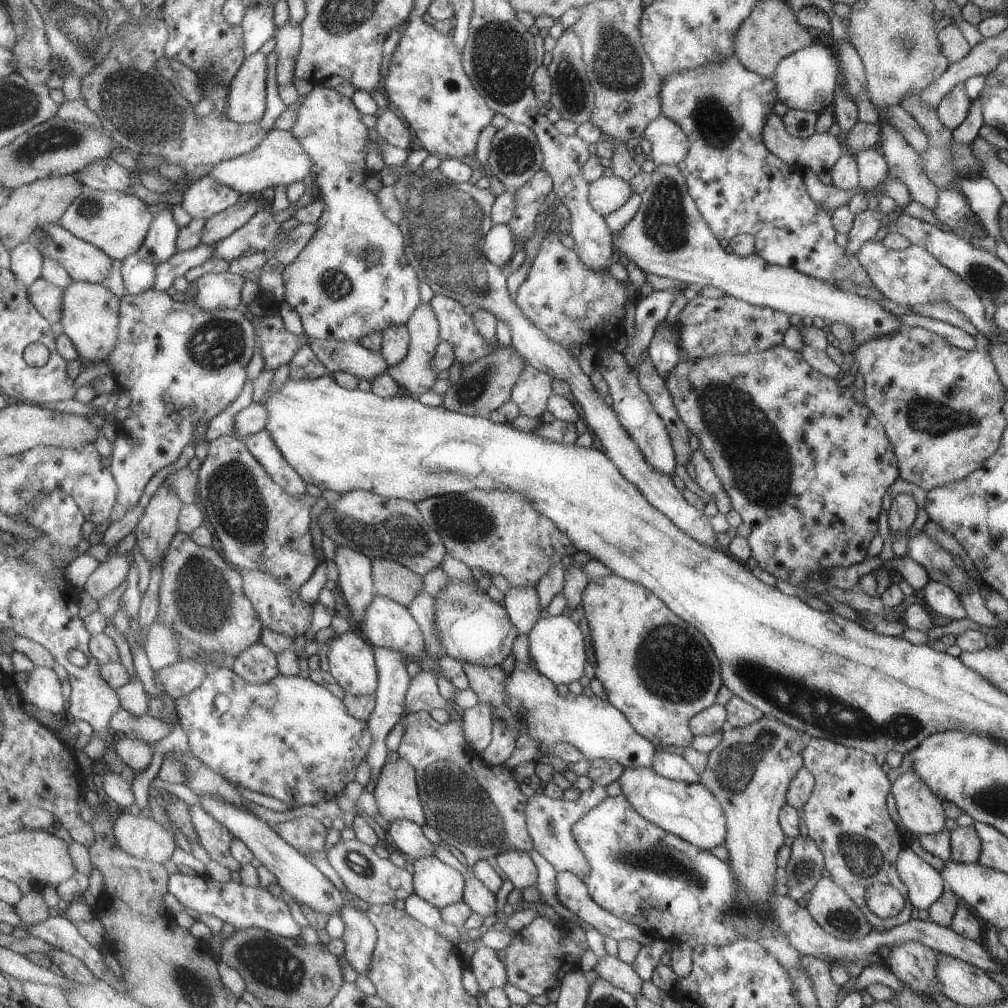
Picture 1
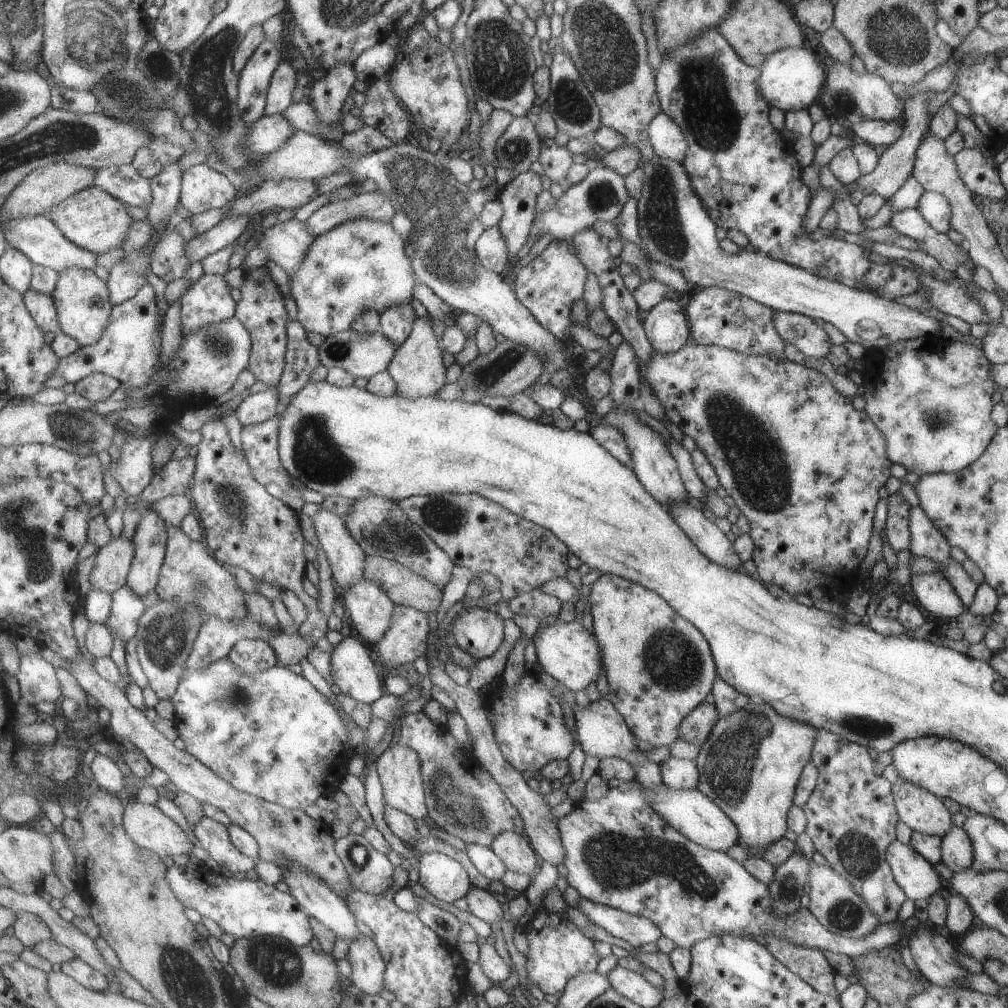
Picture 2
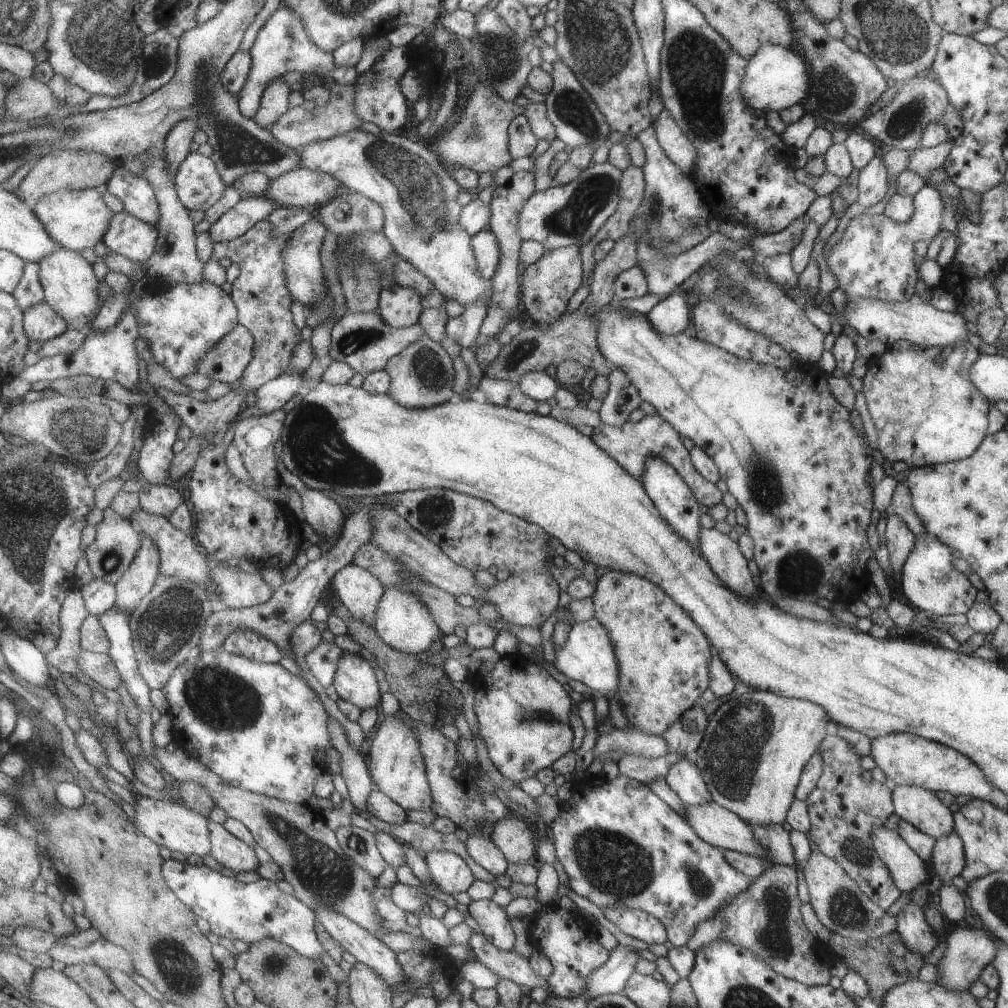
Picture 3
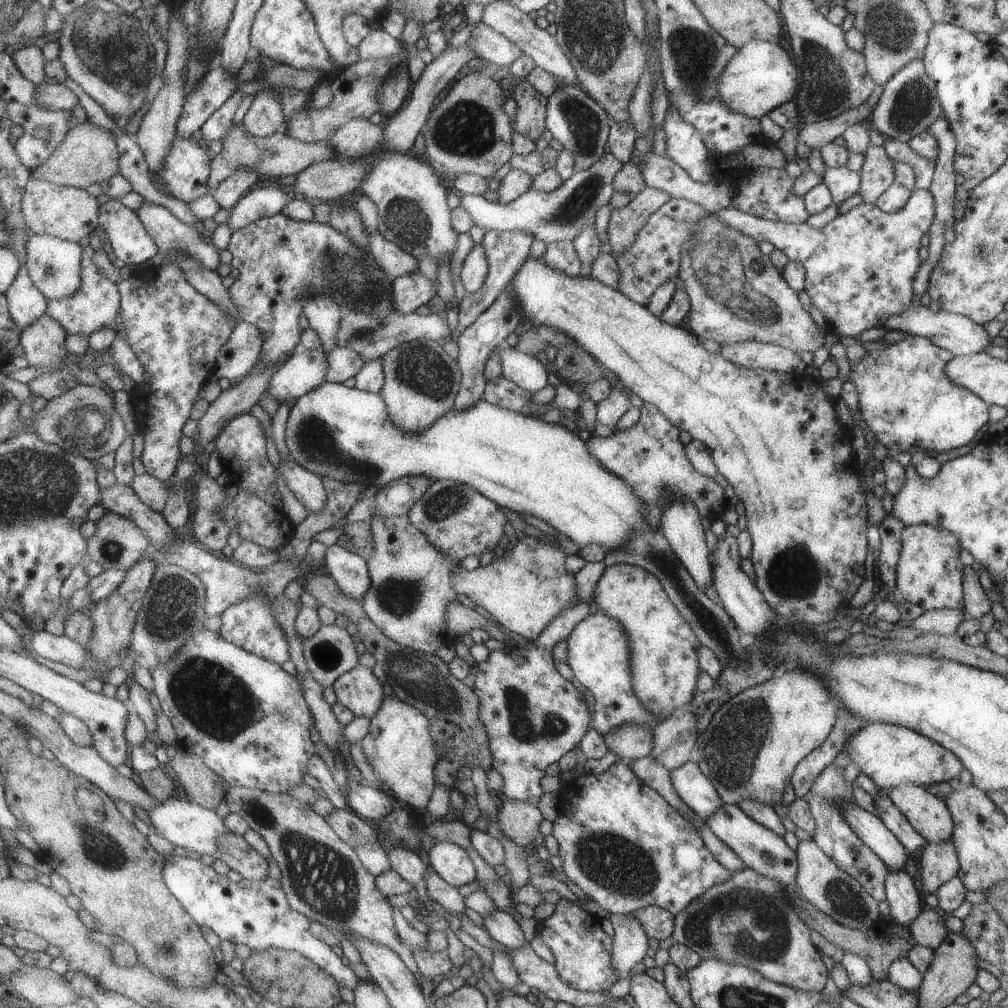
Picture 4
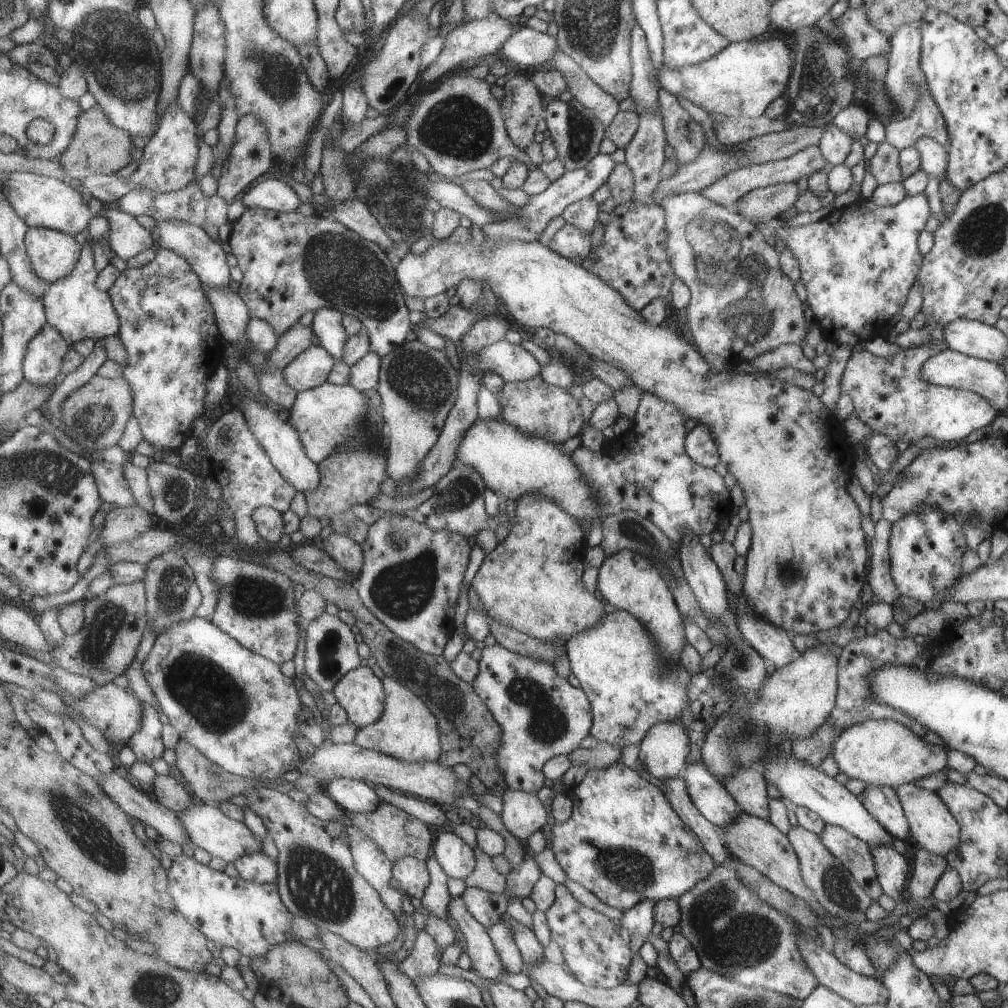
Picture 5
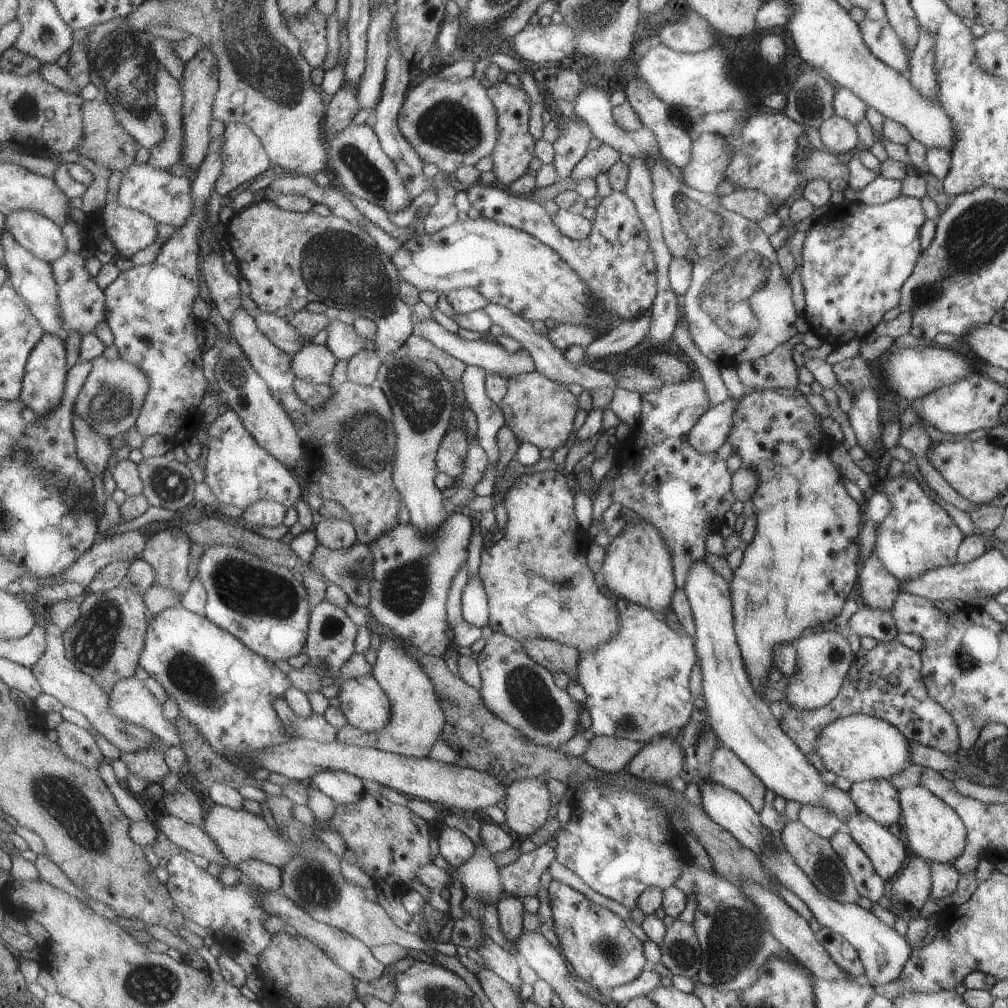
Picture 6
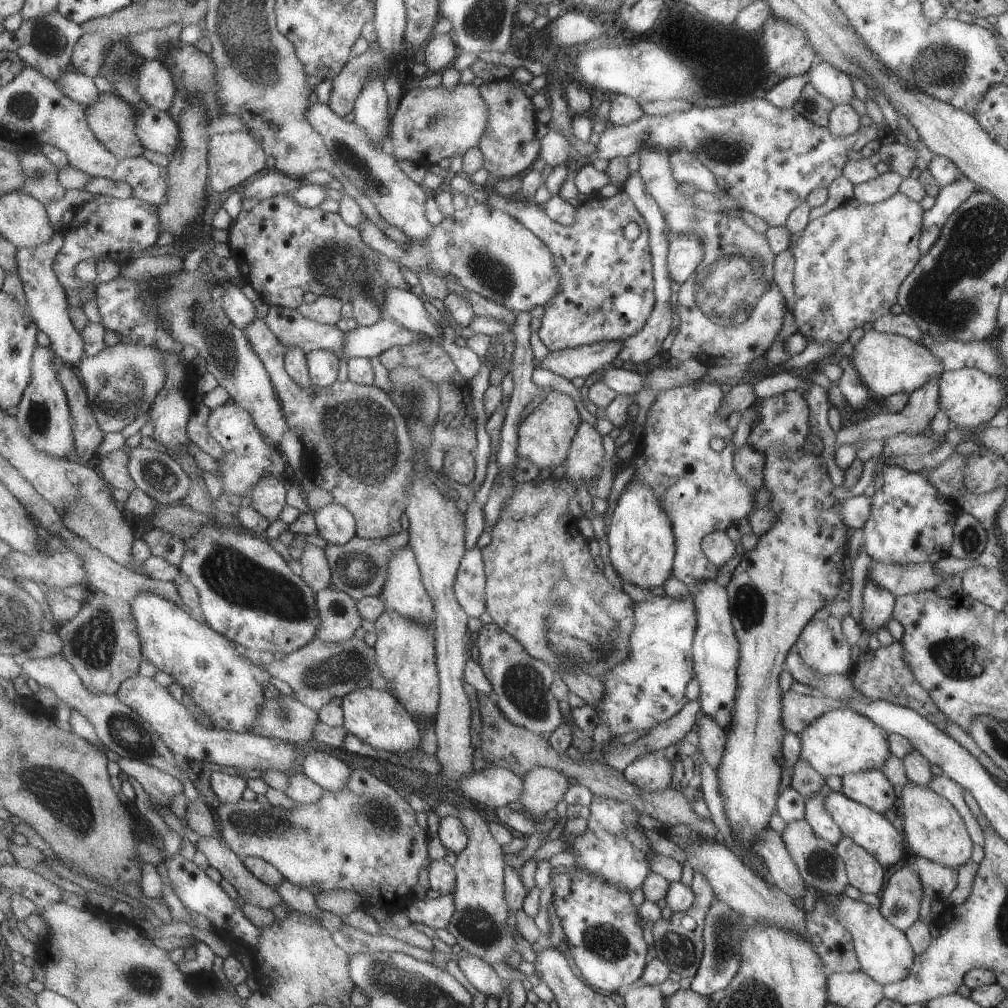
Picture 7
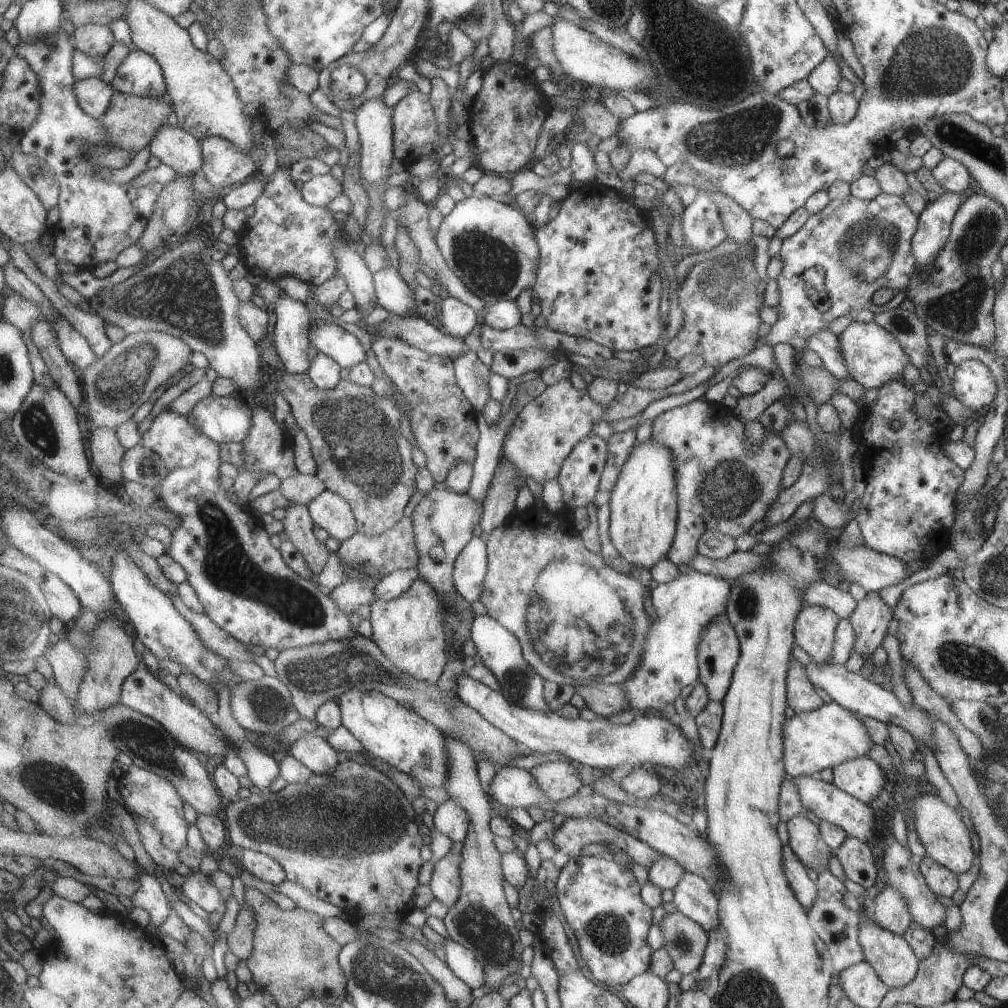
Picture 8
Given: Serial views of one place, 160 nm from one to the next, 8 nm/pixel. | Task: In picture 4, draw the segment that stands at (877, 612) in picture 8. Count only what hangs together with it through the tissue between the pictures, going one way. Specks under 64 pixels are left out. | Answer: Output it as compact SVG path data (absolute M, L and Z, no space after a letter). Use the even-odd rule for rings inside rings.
M891 514L886 515L877 526L880 550L876 565L883 584L891 592L895 592L896 588L896 565L902 547L900 536L903 527L904 524Z

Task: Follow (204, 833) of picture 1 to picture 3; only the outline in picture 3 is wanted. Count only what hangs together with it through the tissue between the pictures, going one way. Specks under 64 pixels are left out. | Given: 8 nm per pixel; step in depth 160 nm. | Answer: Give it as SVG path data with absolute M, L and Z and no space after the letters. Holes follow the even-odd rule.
M209 820L209 826L212 834L211 854L221 866L236 873L256 871L259 868L255 847L231 834L224 824Z

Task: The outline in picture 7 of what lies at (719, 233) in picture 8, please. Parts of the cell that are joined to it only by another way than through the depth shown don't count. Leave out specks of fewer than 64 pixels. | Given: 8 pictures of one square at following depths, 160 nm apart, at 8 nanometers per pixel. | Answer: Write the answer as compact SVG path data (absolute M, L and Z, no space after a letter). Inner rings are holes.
M688 235L670 237L666 256L666 269L670 279L681 284L697 268L701 260L701 245Z

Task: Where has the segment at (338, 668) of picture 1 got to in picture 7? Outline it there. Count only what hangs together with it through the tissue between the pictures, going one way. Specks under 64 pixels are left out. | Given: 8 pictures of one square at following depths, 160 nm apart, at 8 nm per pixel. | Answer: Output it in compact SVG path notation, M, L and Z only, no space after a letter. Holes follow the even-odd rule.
M363 687L342 697L347 730L379 750L405 754L409 750L421 749L423 729L416 718L403 706L389 689Z

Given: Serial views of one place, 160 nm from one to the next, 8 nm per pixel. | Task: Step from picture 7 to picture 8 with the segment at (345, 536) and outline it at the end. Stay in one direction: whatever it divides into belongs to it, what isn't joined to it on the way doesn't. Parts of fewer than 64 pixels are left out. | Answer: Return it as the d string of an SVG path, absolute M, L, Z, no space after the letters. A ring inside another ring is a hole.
M325 490L308 505L308 508L315 525L327 530L331 537L341 542L359 533L352 505L341 494Z

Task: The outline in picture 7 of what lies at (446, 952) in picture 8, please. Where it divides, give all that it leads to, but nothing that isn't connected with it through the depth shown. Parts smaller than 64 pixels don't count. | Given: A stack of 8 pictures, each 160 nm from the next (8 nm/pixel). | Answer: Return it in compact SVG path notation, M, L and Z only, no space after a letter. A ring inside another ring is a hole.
M470 954L468 957L462 957L459 964L462 972L477 990L485 996L499 997L505 990L506 983L497 976L495 968L485 959Z

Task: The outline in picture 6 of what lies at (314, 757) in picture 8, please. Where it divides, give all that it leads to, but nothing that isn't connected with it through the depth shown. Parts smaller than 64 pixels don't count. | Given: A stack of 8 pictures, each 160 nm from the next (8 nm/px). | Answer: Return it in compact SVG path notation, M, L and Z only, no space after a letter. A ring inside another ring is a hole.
M323 771L312 783L339 805L357 804L366 793L362 778L343 771Z

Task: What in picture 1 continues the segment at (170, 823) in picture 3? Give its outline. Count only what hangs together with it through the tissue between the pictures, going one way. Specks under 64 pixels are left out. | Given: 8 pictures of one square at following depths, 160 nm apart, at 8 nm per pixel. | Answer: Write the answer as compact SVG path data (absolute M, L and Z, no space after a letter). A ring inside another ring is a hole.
M123 814L115 820L114 829L121 848L152 863L165 864L177 848L172 832L152 816Z

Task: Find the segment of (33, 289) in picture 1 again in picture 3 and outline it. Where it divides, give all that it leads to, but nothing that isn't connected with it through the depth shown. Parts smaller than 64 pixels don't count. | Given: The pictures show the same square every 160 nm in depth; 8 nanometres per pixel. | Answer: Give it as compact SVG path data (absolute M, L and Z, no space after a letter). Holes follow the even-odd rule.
M46 300L24 309L24 327L31 340L47 342L61 336L68 322Z

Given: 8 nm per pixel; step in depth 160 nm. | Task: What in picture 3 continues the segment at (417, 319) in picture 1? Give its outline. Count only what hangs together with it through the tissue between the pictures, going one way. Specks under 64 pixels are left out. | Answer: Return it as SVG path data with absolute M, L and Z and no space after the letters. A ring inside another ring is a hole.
M427 333L421 335L403 352L389 359L385 368L392 378L392 387L389 394L403 406L411 408L434 407L445 402L463 400L463 394L453 392L455 384L455 366L449 352L435 342Z

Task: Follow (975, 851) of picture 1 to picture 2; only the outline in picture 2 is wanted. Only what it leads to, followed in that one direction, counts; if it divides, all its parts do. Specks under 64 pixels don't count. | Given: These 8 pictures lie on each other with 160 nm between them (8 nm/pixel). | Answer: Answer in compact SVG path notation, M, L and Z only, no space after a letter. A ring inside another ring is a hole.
M952 826L940 839L940 860L952 873L972 866L973 847L961 827Z

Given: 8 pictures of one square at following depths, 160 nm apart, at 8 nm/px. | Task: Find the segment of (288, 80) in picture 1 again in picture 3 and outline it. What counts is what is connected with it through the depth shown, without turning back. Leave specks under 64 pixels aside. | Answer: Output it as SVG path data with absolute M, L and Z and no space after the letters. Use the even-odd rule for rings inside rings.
M281 78L275 79L266 88L262 98L262 105L254 118L262 127L271 128L292 106L290 96L291 85Z

